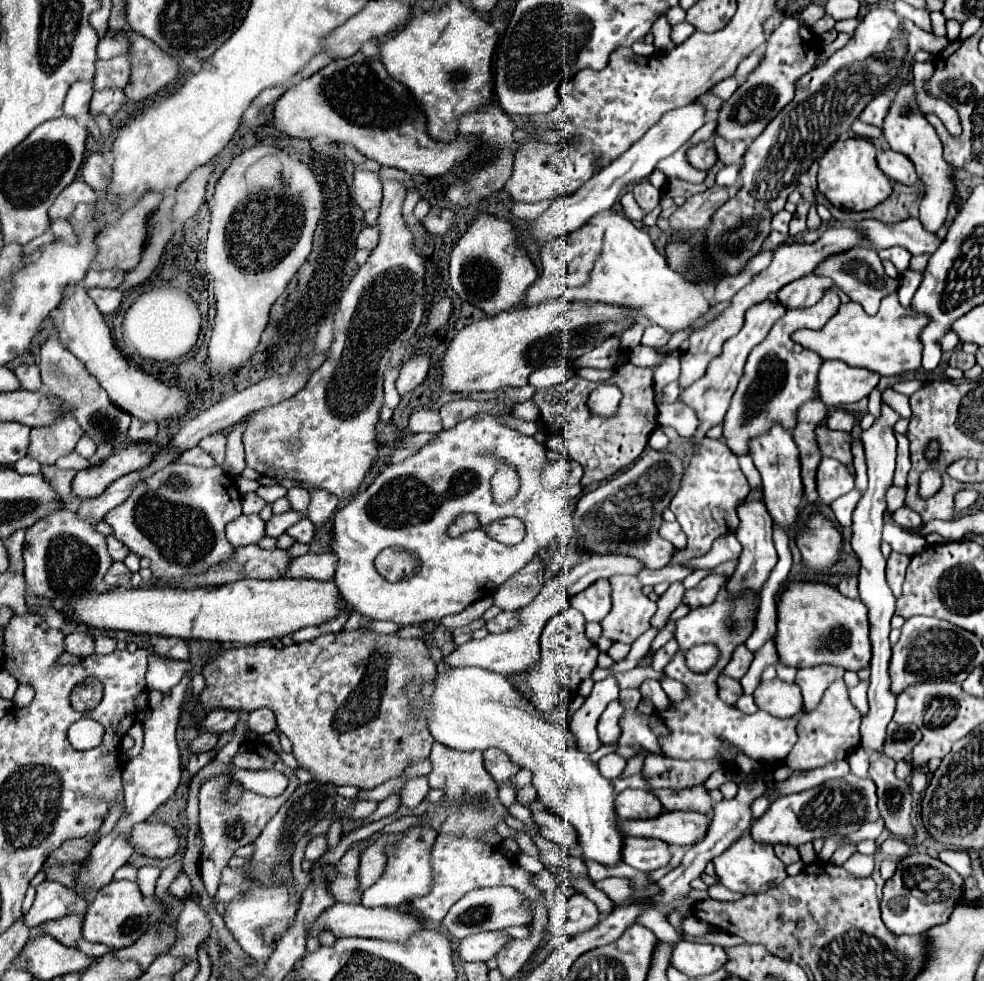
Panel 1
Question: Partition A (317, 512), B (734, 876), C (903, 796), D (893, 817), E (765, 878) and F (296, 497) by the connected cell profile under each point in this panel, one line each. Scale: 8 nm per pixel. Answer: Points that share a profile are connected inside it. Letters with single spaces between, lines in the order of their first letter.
A
B E
C D
F

